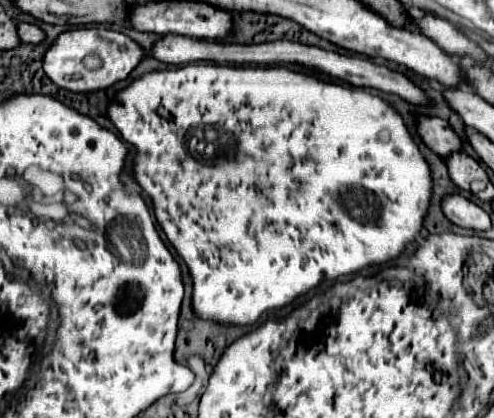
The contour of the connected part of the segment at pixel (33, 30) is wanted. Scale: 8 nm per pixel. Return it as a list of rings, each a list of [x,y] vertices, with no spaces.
[[[20,23],[18,35],[24,43],[42,43],[46,39],[46,33],[38,25],[32,25],[32,23]]]

